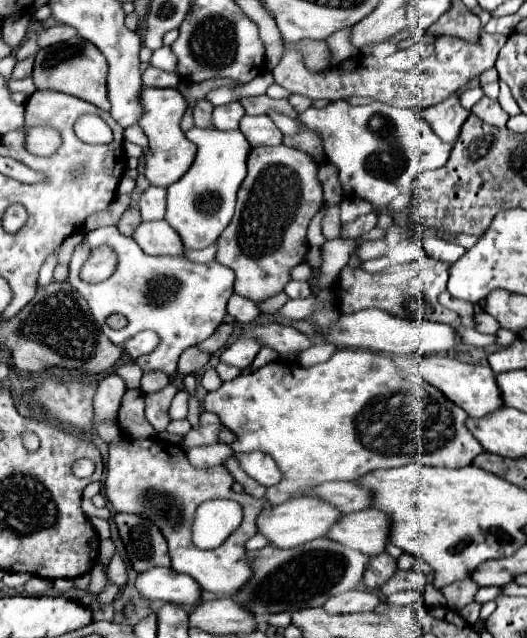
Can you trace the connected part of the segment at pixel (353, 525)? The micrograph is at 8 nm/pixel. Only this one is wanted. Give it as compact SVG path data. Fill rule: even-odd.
M379 509L349 513L335 523L327 537L373 557L385 551L389 541L389 517Z

